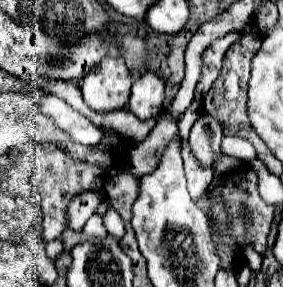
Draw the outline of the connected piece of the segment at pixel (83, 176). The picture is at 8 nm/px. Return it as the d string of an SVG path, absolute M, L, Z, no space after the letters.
M36 145L36 155L38 155L38 163L34 167L30 183L34 187L34 193L40 197L42 231L44 231L45 241L50 242L58 239L62 234L64 221L66 221L66 205L70 203L70 199L86 191L98 177L104 175L104 171L100 167L90 167L80 161L74 161L64 151L52 145Z

